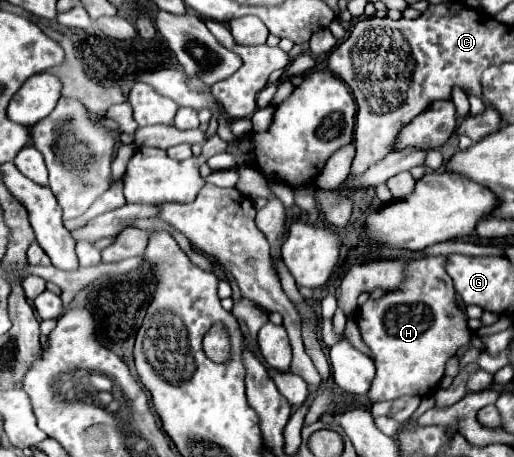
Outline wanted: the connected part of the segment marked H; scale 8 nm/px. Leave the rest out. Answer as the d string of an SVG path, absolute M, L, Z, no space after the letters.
M425 256L409 262L407 280L399 292L387 292L383 298L367 300L359 308L357 324L377 366L369 390L371 402L433 394L443 378L445 362L469 344L472 331L455 302L455 288L445 262L445 256Z

